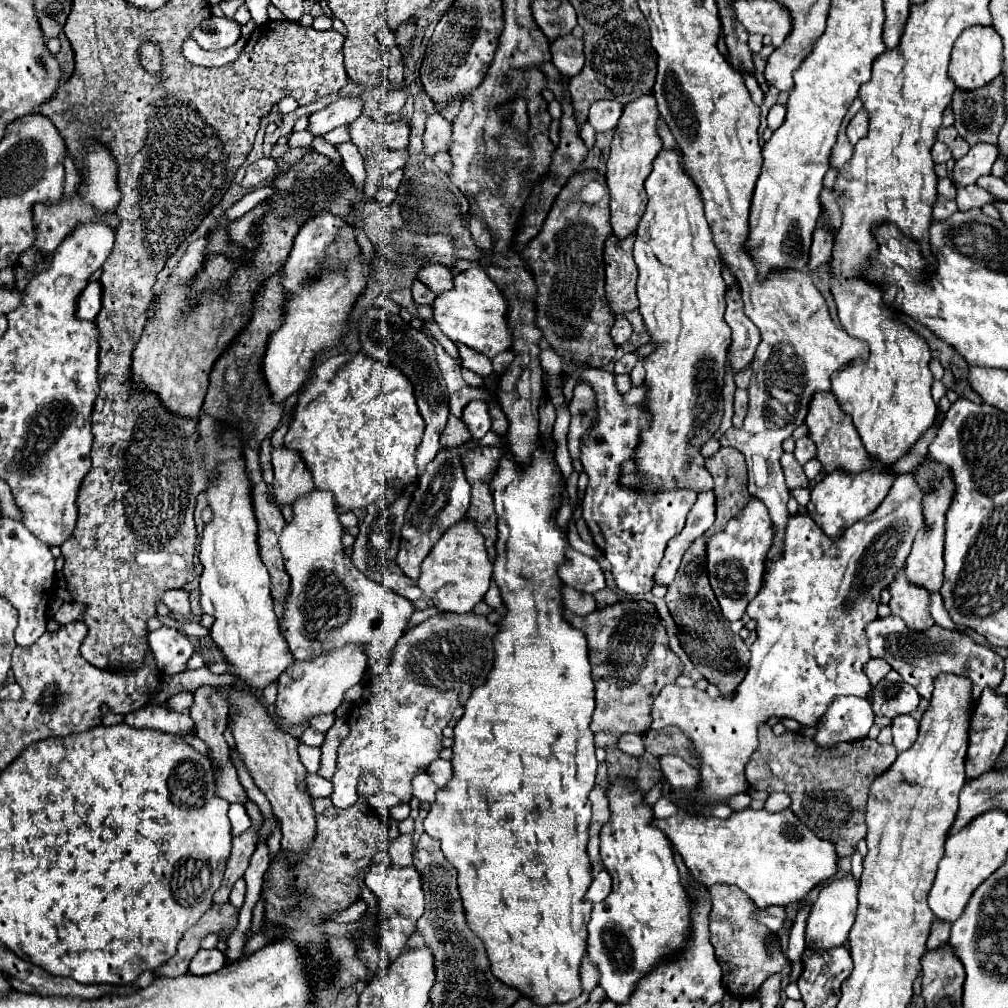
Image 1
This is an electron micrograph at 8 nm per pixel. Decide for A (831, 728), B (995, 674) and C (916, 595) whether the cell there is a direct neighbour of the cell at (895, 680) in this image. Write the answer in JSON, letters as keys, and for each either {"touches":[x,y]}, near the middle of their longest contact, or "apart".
{"A":{"touches":[871,707]},"B":{"touches":[908,683]},"C":"apart"}

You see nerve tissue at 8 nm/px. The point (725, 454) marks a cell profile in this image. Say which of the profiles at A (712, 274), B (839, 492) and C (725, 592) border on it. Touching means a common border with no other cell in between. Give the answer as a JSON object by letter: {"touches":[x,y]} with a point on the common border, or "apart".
{"A":{"touches":[710,473]},"B":"apart","C":{"touches":[729,519]}}

